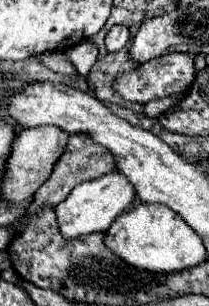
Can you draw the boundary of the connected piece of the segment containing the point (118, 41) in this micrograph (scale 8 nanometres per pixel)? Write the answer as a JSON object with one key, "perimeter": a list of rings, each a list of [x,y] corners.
{"perimeter":[[[116,24],[106,34],[106,48],[108,48],[108,52],[118,52],[126,46],[128,40],[130,40],[130,28],[124,24]]]}

